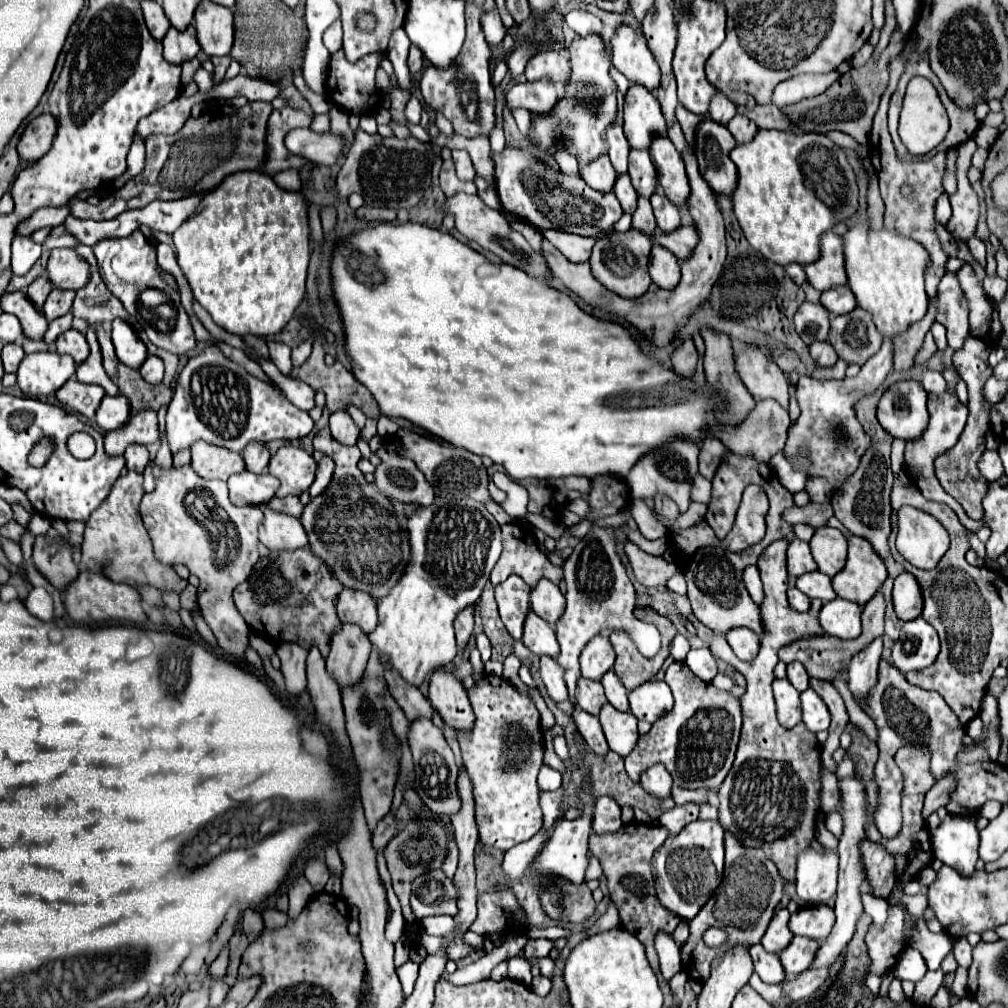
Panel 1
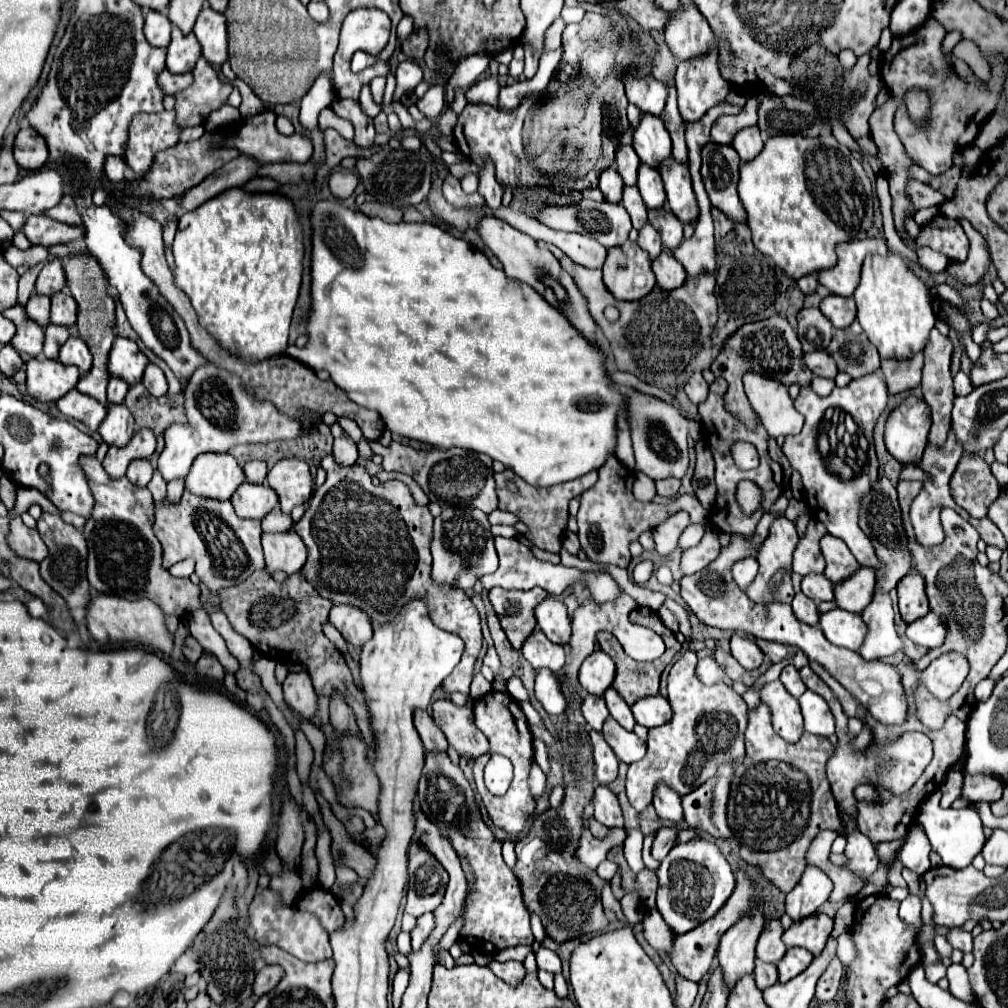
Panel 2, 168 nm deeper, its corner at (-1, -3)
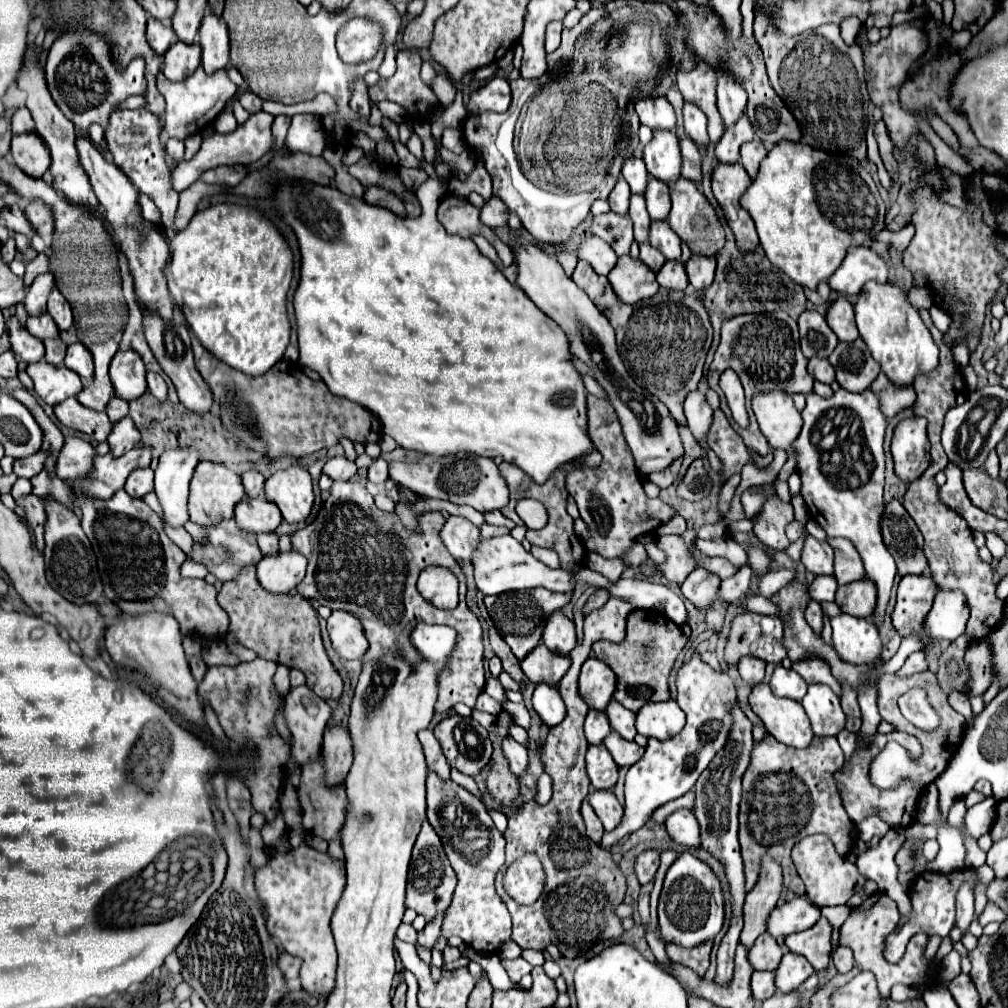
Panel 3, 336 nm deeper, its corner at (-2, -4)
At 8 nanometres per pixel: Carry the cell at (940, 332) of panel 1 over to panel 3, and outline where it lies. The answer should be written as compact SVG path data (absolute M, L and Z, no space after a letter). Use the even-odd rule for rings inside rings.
M934 305L932 309L930 309L930 317L932 317L932 321L934 321L934 325L946 335L948 333L948 329L950 329L950 323L952 323L952 319L950 319L950 315L942 309L942 307L938 307L938 305Z

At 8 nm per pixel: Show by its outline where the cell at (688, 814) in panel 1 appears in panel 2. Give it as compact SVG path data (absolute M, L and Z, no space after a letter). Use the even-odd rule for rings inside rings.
M661 828L661 830L655 834L653 846L651 846L651 856L653 856L655 860L663 860L663 858L669 854L669 850L673 848L675 838L677 838L677 828Z

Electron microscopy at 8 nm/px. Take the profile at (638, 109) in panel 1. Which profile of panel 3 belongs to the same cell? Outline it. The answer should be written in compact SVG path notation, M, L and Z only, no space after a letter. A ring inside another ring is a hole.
M654 131L652 141L644 147L644 161L648 173L664 183L680 177L680 147L678 137L670 131Z

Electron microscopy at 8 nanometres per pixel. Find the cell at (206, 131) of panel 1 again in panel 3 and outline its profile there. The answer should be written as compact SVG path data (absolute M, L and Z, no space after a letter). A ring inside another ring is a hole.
M34 199L28 203L26 207L26 217L28 221L34 225L36 233L40 237L50 237L54 233L54 215L52 215L52 207L48 207L46 203L42 203L40 199Z

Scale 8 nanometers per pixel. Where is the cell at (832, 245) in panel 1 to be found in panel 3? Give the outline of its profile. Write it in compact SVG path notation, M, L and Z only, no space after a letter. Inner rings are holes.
M850 247L846 259L842 261L842 267L838 267L836 273L828 277L828 285L832 291L854 297L870 279L876 279L880 283L888 279L886 261L870 247Z

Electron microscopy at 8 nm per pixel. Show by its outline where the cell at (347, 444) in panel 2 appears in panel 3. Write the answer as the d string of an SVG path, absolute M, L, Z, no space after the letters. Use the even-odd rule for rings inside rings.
M332 457L326 465L324 465L324 473L330 479L352 479L356 475L356 463L342 457Z

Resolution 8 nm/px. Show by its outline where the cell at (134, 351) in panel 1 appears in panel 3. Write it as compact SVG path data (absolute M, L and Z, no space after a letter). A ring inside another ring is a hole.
M128 349L118 351L110 363L110 379L116 389L116 395L132 401L146 391L146 369L142 357Z

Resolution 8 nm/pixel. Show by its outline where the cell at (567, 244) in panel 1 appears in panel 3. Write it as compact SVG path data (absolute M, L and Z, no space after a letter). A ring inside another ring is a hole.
M584 237L578 243L576 251L578 251L578 259L588 261L592 265L592 269L596 269L596 273L600 273L600 275L608 275L618 261L612 247L608 243L604 243L600 237Z

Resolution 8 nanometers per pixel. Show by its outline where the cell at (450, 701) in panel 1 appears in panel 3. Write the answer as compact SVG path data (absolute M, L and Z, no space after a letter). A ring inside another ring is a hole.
M450 715L434 729L448 763L466 775L478 775L490 761L492 743L488 731L472 717Z

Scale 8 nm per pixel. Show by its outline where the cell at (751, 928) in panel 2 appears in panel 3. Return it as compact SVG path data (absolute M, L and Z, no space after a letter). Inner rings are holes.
M770 857L762 859L760 879L758 879L756 887L746 895L746 903L744 903L744 929L740 935L740 943L746 949L750 949L752 943L756 941L756 937L766 931L768 915L776 907L776 901L782 891L780 873L782 873L782 869L774 859L770 859Z

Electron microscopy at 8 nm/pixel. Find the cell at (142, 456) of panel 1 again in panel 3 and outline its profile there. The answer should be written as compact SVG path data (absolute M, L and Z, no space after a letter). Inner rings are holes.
M150 467L136 469L128 475L124 489L132 497L144 497L146 493L152 491L152 479L154 479L154 471Z

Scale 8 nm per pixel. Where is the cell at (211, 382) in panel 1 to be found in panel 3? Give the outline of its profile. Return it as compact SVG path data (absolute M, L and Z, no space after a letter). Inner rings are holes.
M174 447L160 455L154 477L154 493L160 499L164 517L172 527L180 527L188 521L188 483L200 461L200 453L194 447Z

